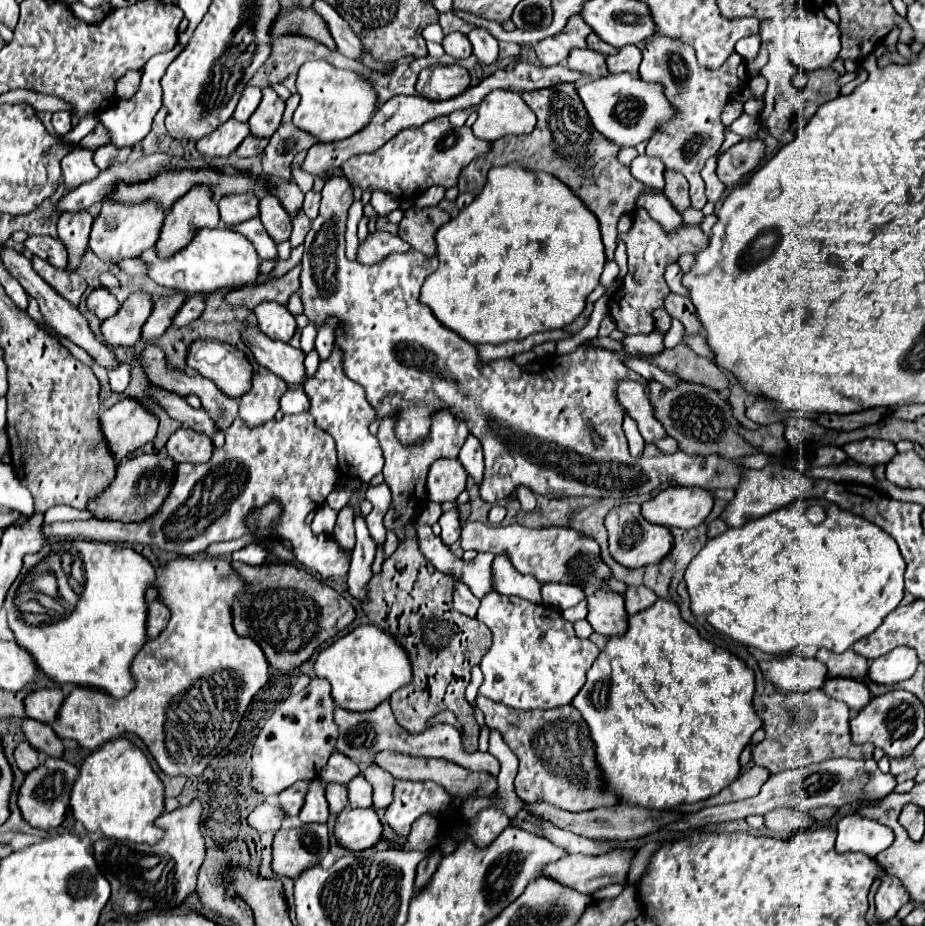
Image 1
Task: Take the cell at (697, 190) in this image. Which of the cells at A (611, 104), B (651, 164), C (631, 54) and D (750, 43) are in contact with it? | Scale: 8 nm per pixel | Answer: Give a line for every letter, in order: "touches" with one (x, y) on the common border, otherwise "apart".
A: touches (665, 98)
B: touches (658, 159)
C: touches (640, 62)
D: touches (741, 56)

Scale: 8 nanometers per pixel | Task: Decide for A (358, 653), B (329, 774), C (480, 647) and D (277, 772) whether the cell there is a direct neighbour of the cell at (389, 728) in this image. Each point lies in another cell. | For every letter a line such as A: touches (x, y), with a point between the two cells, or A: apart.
A: touches (361, 712)
B: touches (349, 758)
C: touches (400, 724)
D: touches (337, 728)

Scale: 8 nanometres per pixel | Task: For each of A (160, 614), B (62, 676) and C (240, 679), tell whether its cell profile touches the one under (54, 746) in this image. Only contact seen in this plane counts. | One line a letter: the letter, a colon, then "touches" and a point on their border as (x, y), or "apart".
A: apart
B: apart
C: touches (55, 733)

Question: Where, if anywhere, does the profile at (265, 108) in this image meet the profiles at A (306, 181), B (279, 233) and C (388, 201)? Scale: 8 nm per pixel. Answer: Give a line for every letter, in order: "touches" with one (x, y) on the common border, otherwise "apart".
A: apart
B: apart
C: apart

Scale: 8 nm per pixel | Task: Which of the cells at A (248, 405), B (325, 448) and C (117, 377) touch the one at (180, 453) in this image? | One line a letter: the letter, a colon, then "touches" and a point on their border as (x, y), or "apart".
A: apart
B: touches (197, 462)
C: apart

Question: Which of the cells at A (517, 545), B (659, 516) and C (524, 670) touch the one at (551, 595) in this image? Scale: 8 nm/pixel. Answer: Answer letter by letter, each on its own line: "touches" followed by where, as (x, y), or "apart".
A: touches (566, 583)
B: apart
C: touches (551, 606)

